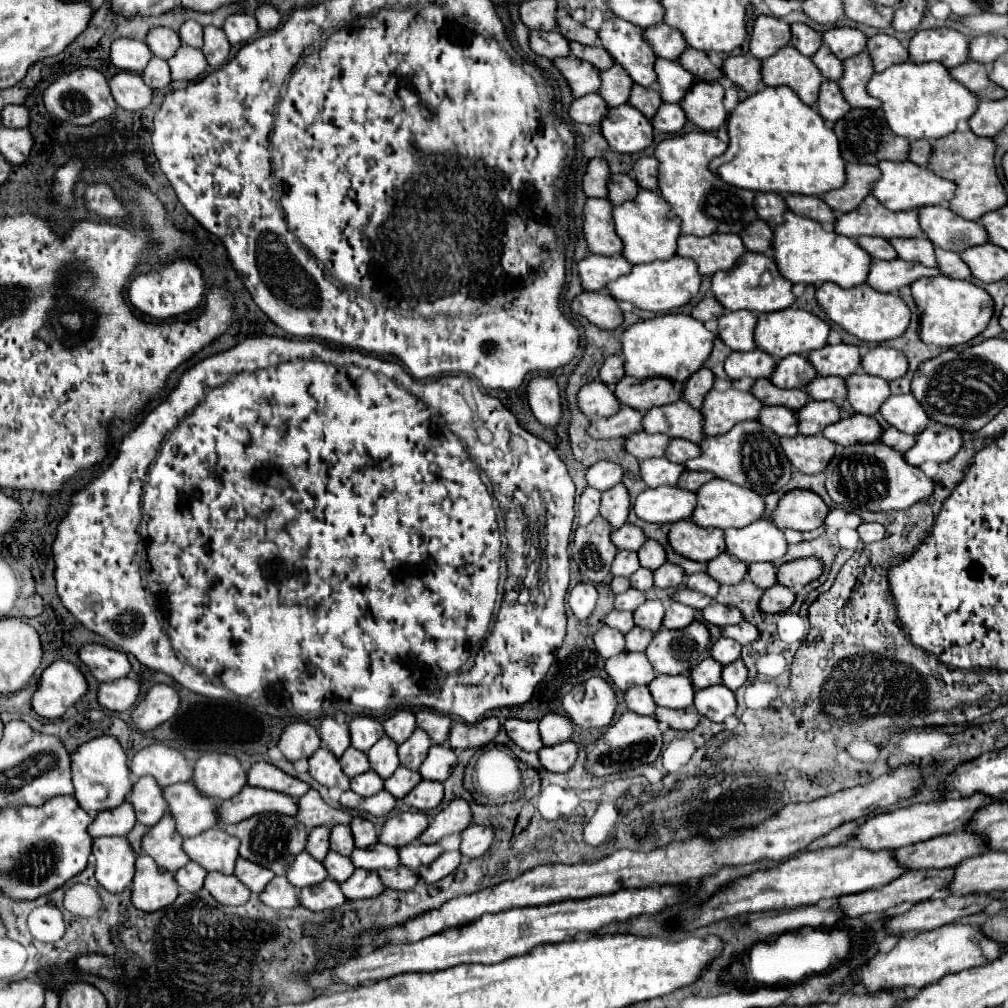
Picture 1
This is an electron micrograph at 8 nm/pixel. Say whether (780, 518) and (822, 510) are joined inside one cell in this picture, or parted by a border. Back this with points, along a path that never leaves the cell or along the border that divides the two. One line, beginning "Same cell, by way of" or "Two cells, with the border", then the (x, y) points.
Same cell, by way of (783, 517), (804, 508)

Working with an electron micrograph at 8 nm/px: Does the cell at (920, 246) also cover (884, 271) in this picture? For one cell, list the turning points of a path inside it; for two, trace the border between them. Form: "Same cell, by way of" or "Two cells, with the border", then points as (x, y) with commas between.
Two cells, with the border (897, 257), (901, 258), (902, 260), (907, 260), (908, 262), (923, 264), (924, 266), (934, 268), (938, 267)

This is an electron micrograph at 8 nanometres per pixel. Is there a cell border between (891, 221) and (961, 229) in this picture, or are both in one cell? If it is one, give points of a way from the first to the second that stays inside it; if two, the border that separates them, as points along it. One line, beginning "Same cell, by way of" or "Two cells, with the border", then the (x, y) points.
Two cells, with the border (920, 206), (918, 219), (920, 221), (921, 231), (923, 231), (923, 235)

